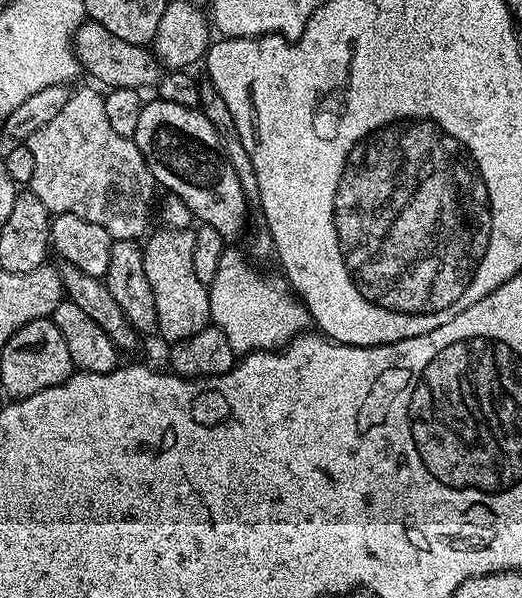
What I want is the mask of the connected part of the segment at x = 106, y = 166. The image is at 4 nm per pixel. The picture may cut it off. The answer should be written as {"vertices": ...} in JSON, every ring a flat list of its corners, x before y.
{"vertices":[[93,89,70,92,67,107,63,107,63,111,59,111,51,123,39,127,39,131,27,139,32,158,35,159,31,191,43,202,43,207,49,209,50,214,79,215,79,219,99,223,99,227,106,229,114,241,132,241,140,238,141,232,146,232,145,224,149,221,149,204,153,201,155,182,137,142,132,137,118,135,112,129,104,102,104,96]]}

